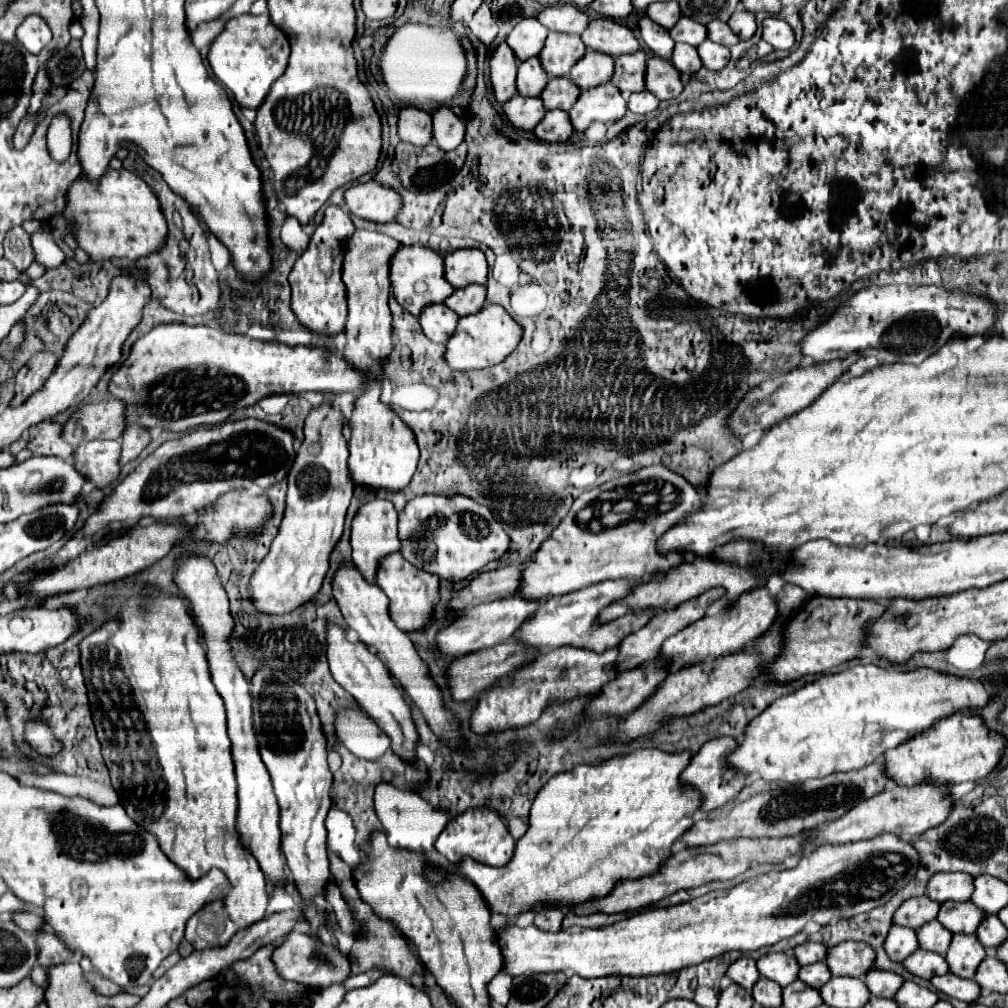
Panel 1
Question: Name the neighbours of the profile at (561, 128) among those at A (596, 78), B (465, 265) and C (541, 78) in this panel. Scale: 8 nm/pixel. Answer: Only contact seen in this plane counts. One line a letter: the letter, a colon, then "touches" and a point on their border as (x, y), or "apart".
A: apart
B: apart
C: apart

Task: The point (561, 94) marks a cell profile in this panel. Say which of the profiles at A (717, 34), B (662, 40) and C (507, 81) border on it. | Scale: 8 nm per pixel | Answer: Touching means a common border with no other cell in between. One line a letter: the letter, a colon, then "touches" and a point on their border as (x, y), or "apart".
A: apart
B: apart
C: apart

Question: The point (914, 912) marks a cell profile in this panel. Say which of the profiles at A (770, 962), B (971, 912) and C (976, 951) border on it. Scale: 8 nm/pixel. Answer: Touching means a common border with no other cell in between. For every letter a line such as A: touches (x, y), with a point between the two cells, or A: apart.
A: apart
B: touches (938, 911)
C: apart

